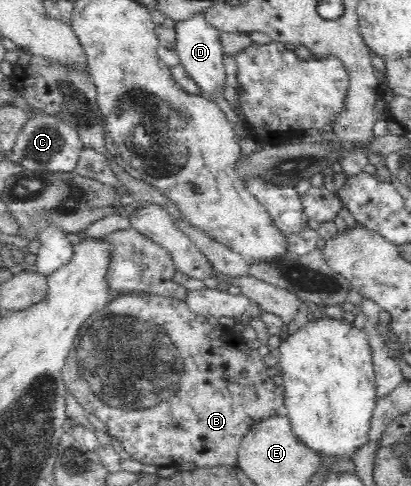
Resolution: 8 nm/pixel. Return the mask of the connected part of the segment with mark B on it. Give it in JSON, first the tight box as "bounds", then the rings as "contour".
{"bounds":[62,294,283,467],"contour":[[[123,294],[123,297],[113,296],[109,303],[99,311],[95,311],[89,319],[85,320],[83,327],[77,332],[72,351],[69,353],[64,367],[62,379],[67,389],[80,403],[82,409],[94,413],[107,427],[107,433],[115,437],[125,454],[144,464],[156,466],[171,466],[180,463],[192,462],[198,466],[229,466],[236,467],[238,461],[238,449],[243,438],[249,430],[260,421],[273,416],[273,411],[283,405],[283,389],[279,388],[271,376],[268,367],[262,361],[257,350],[250,349],[243,339],[243,359],[239,359],[241,351],[233,345],[233,331],[227,335],[227,339],[221,339],[223,330],[221,325],[209,323],[206,317],[195,315],[185,306],[183,300],[177,300],[159,295]]]}

